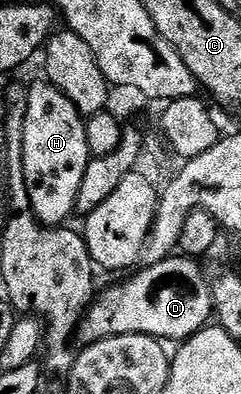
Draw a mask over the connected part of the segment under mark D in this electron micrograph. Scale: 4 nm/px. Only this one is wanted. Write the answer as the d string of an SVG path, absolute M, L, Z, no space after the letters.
M172 254L161 262L146 265L144 272L136 271L136 276L120 288L100 291L79 324L78 343L86 346L125 334L153 336L160 342L182 342L196 336L208 327L215 310L209 276L199 269L199 264L198 259Z

